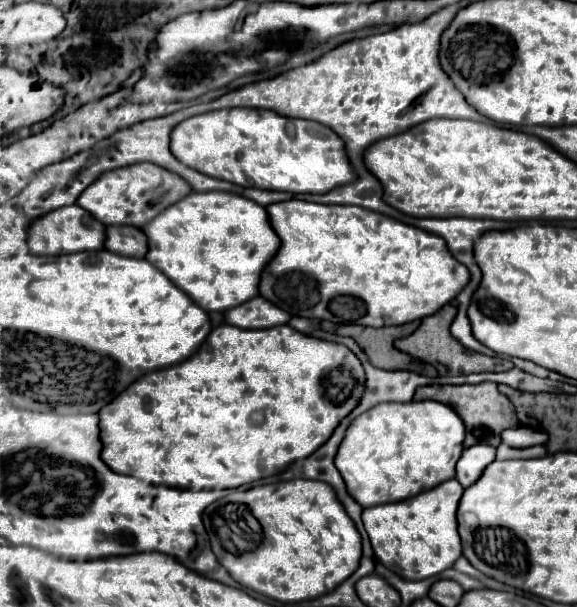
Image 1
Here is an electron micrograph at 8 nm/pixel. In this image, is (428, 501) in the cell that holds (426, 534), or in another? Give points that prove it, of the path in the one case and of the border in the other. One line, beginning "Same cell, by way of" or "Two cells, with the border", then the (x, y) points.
Same cell, by way of (427, 519)

